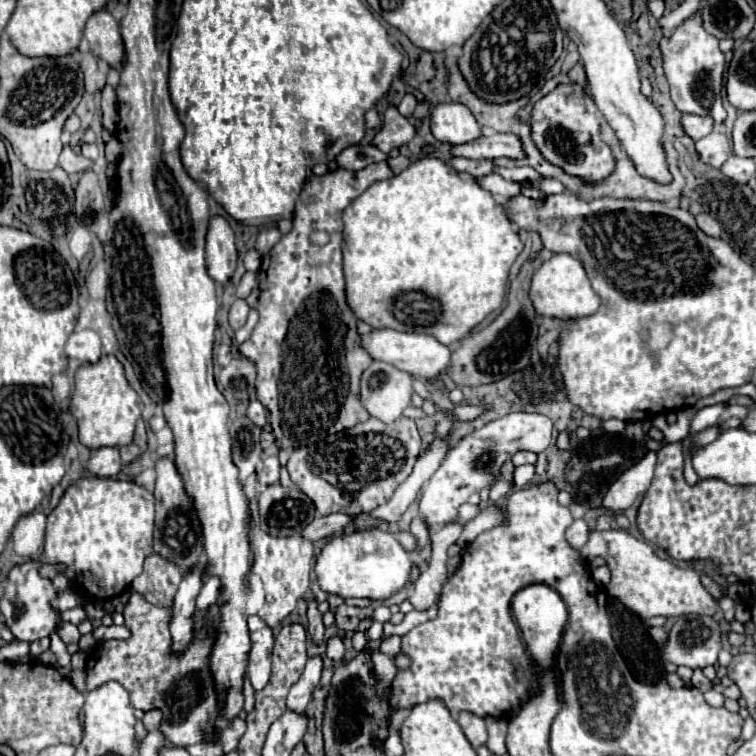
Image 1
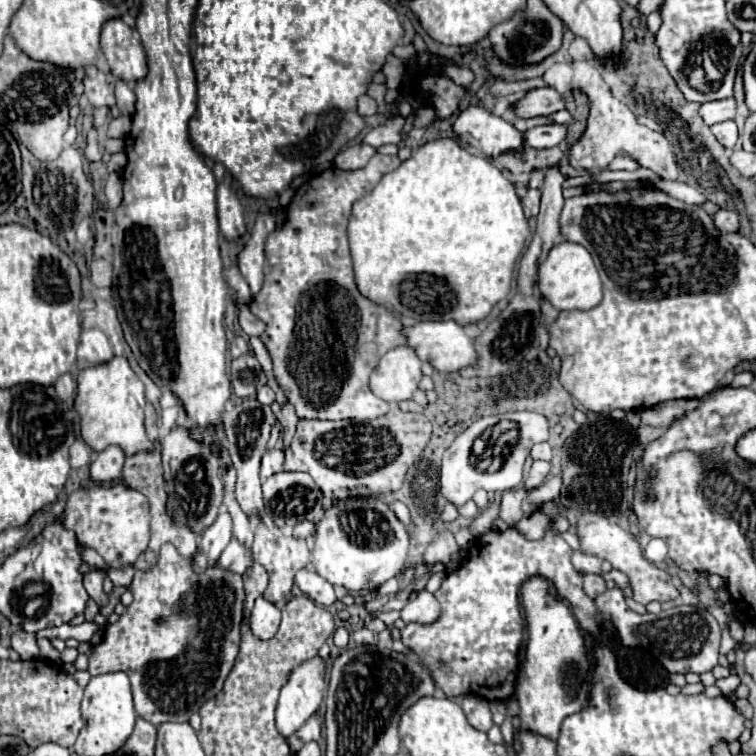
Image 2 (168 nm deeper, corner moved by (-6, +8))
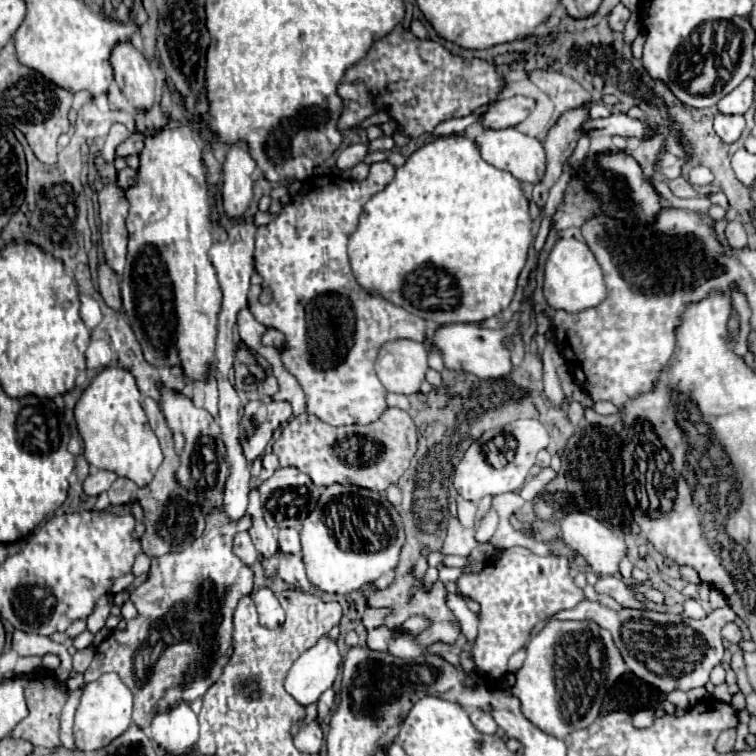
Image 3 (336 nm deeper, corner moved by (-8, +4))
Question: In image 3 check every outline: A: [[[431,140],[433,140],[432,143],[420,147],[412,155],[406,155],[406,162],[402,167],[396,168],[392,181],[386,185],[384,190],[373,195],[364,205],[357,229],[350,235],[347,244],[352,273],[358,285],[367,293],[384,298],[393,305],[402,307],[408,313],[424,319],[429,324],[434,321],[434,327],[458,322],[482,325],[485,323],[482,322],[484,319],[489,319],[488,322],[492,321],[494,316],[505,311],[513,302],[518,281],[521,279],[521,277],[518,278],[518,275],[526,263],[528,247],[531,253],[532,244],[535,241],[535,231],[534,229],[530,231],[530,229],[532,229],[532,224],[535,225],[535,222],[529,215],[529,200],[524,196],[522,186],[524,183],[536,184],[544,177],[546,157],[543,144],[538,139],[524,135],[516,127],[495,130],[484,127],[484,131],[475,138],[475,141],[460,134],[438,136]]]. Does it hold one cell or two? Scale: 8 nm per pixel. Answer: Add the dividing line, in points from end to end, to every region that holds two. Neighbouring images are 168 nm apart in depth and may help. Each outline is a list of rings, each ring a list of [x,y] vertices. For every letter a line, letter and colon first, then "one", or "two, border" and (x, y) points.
A: two, border (475, 141), (480, 155), (488, 163), (511, 172), (523, 183)

